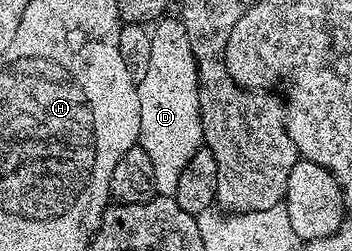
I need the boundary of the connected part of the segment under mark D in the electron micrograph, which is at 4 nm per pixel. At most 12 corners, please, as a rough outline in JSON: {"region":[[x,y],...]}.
{"region":[[182,19],[150,29],[139,144],[174,197],[204,147]]}

